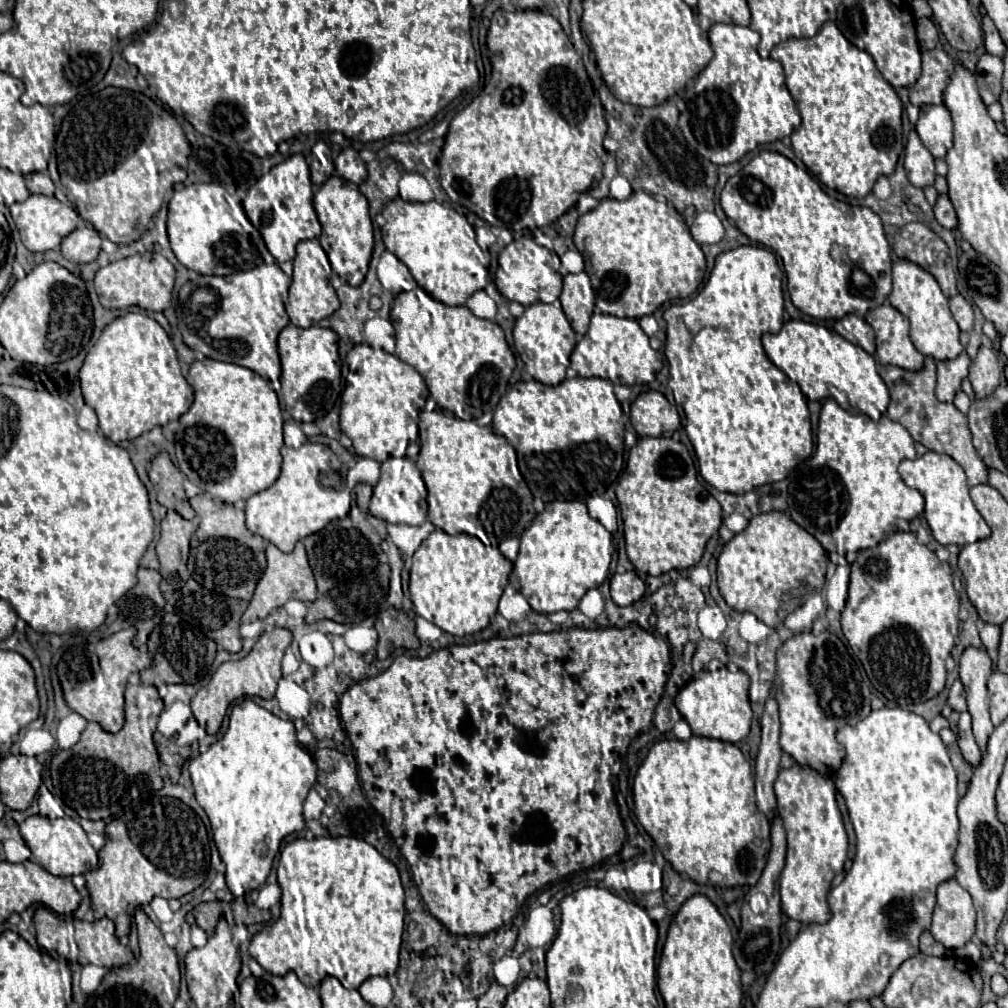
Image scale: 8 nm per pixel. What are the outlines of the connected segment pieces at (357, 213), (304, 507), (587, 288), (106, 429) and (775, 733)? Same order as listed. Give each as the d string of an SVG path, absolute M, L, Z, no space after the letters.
M329 177L317 189L313 197L313 207L323 227L319 243L325 249L333 271L353 287L361 285L367 275L373 253L373 225L369 217L367 199L361 195L357 187L351 187L351 183L345 181L343 177Z
M305 443L299 449L283 447L281 457L283 467L277 481L265 491L259 491L247 499L245 515L249 531L271 541L283 553L291 553L299 539L349 513L351 491L345 485L347 471L327 445Z
M585 271L563 277L563 291L559 301L575 333L585 335L593 307L595 307L595 295Z
M125 313L113 319L101 333L99 341L89 349L83 367L79 371L79 381L83 389L85 403L97 413L99 429L113 443L125 439L135 439L157 425L167 425L179 419L193 403L193 389L181 375L177 353L165 333L165 329L151 317L143 313Z
M775 697L767 701L765 713L761 719L761 745L759 755L755 761L755 791L757 791L757 807L767 817L773 817L773 809L777 807L773 783L779 775L779 757L781 757L781 745L779 745L779 715L777 715L777 703Z

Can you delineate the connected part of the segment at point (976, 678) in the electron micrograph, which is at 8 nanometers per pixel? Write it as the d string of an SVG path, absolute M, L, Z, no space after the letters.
M967 647L959 661L959 677L967 691L967 709L973 717L973 735L975 741L985 753L987 739L993 733L993 723L989 719L989 691L987 679L991 675L991 657L985 649Z

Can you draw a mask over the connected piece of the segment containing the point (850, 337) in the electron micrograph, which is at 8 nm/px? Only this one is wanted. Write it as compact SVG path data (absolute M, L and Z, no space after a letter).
M849 313L835 323L835 331L841 337L845 337L847 341L863 347L869 355L875 353L875 335L873 335L871 325L863 317L857 317L855 313Z

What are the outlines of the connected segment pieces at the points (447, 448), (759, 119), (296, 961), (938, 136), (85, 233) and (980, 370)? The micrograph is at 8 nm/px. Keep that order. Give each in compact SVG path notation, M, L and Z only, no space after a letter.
M436 408L435 411L419 413L420 451L417 467L427 485L427 503L429 503L429 521L443 529L449 535L467 533L483 541L483 545L497 547L503 539L519 537L525 527L533 521L533 495L519 473L517 454L509 441L501 435L489 431L491 427L481 427L475 421L463 421L453 417L447 411Z
M715 23L709 29L709 43L715 57L685 89L687 111L679 117L679 129L699 155L715 165L729 165L761 143L791 135L801 117L787 91L781 63L759 57L759 35L753 29Z
M357 837L295 839L281 851L276 872L283 889L281 917L270 928L255 934L249 944L249 955L265 971L273 975L295 971L307 987L317 987L325 975L333 975L345 989L357 989L367 977L389 977L397 971L405 895L397 867L373 845Z
M921 105L915 131L933 157L945 157L953 147L953 121L945 105Z
M81 225L61 243L61 253L71 263L91 263L101 251L101 237L93 225Z
M981 345L975 361L969 367L969 379L977 397L987 397L1001 383L997 353L989 345Z

